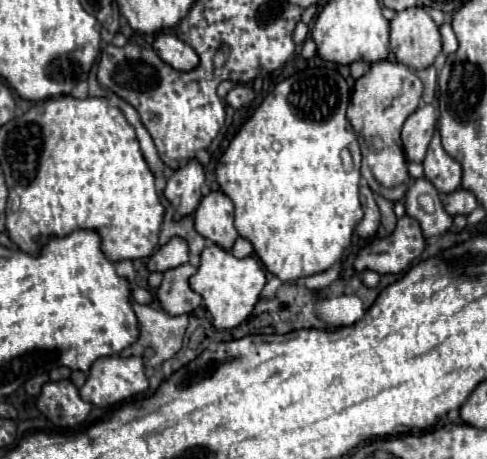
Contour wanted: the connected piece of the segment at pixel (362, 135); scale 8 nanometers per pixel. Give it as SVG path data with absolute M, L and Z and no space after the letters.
M388 59L372 63L368 73L354 81L348 119L362 145L362 177L374 193L384 195L390 201L402 199L410 185L408 163L400 145L400 129L418 109L420 97L422 81L416 77L416 73L410 67L392 63Z

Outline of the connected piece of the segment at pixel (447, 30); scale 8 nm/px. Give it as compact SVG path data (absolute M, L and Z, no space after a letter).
M444 23L444 25L440 27L440 33L442 33L442 43L444 43L442 53L444 53L444 55L454 53L454 51L458 49L458 41L456 41L456 35L454 35L450 23Z

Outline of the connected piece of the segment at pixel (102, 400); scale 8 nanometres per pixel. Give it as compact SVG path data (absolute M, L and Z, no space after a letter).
M102 357L90 367L88 379L80 387L80 395L82 395L82 399L94 403L96 407L108 407L108 405L114 405L128 397L134 397L138 393L144 393L146 389L148 389L148 379L144 375L142 359L138 359L138 357Z

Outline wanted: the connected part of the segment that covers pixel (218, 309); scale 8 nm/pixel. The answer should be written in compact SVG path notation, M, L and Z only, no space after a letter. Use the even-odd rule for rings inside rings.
M208 243L200 255L200 267L190 277L190 287L202 295L206 309L212 313L212 323L218 329L232 329L246 321L258 303L260 291L266 285L266 273L254 255L244 259L234 257L232 251L222 249L216 243Z

